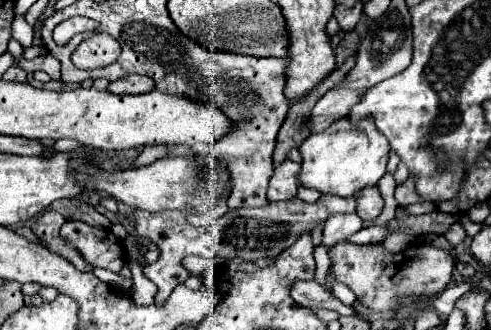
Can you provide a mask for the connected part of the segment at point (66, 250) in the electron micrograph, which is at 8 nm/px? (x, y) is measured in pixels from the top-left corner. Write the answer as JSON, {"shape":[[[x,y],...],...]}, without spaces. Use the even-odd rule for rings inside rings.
{"shape":[[[49,211],[49,213],[43,213],[43,215],[31,225],[31,231],[33,231],[41,241],[45,241],[47,247],[49,247],[53,253],[61,255],[63,259],[67,257],[67,261],[73,263],[77,269],[87,271],[87,263],[83,261],[83,257],[79,257],[75,249],[71,249],[69,245],[65,245],[65,241],[61,241],[59,229],[61,229],[63,223],[65,223],[65,217],[63,217],[63,215],[55,213],[55,211]]]}

